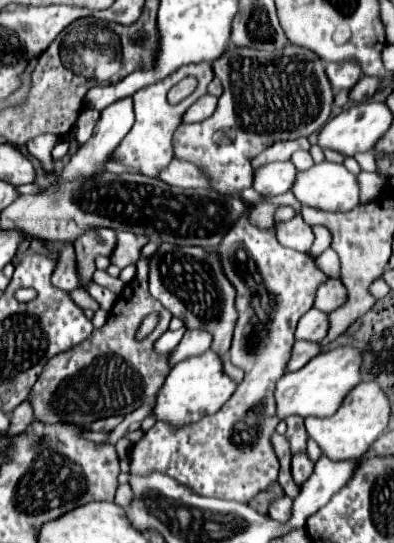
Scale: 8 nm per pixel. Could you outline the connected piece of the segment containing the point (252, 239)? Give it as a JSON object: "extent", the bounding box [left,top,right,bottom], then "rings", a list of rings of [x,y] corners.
{"extent":[129,215,325,503],"rings":[[[247,215],[239,219],[239,223],[235,223],[235,227],[223,237],[223,243],[217,247],[217,251],[219,255],[223,255],[223,269],[227,271],[227,277],[237,289],[235,305],[239,311],[239,319],[235,325],[229,357],[233,365],[243,367],[245,379],[237,387],[235,395],[215,415],[205,415],[199,423],[189,423],[185,427],[171,427],[169,423],[157,421],[137,443],[133,443],[129,465],[133,475],[151,475],[157,471],[177,479],[181,485],[189,487],[197,495],[249,503],[261,491],[265,491],[277,481],[279,459],[275,455],[275,449],[271,447],[271,435],[275,433],[275,427],[279,425],[281,419],[275,415],[273,391],[275,383],[285,373],[285,365],[295,341],[293,333],[297,321],[303,313],[307,313],[313,307],[315,291],[319,283],[323,283],[325,275],[315,267],[313,259],[307,257],[305,253],[279,245],[279,241],[273,235],[273,229],[261,231],[253,227],[247,221]]]}

